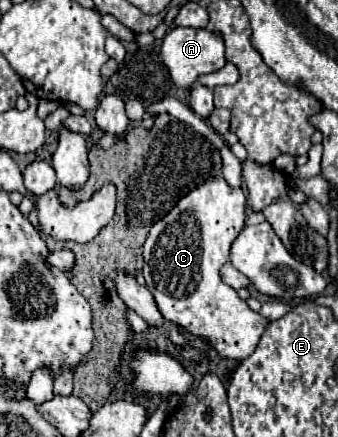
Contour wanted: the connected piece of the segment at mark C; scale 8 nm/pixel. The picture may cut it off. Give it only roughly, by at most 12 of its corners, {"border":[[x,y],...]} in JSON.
{"border":[[214,177],[150,229],[142,269],[166,321],[220,357],[266,317],[220,279],[244,191]]}

